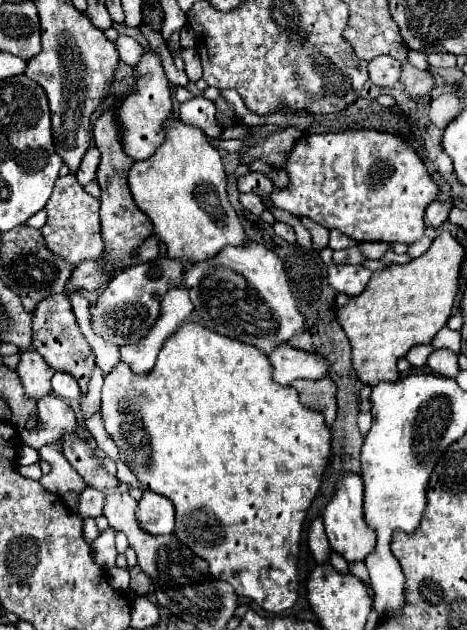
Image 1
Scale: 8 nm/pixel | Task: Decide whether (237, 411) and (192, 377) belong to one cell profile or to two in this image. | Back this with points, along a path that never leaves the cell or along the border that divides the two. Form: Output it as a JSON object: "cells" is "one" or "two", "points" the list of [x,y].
{"cells":"one","points":[[215,395]]}

